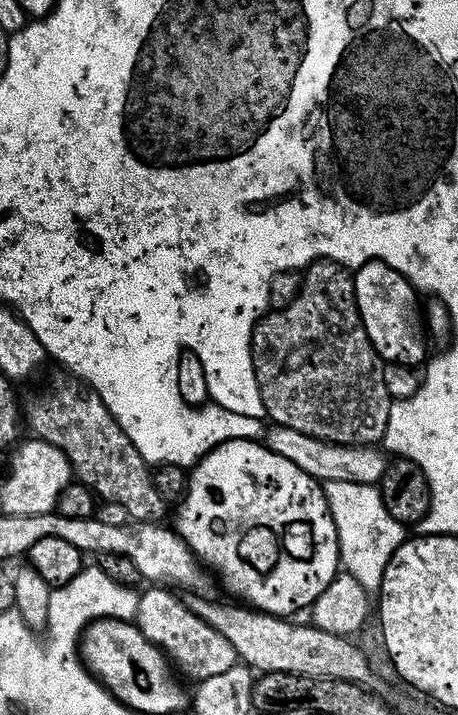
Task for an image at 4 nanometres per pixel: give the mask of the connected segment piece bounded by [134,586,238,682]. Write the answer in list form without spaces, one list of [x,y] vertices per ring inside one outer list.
[[[148,586],[145,592],[141,591],[134,617],[136,627],[142,630],[147,640],[158,645],[169,661],[181,673],[184,671],[192,682],[211,678],[213,674],[222,674],[222,670],[230,670],[230,666],[238,663],[234,646],[230,646],[226,638],[214,630],[214,626],[202,622],[202,618],[198,618],[198,614],[191,612],[187,603],[175,595],[175,591],[164,586]]]

